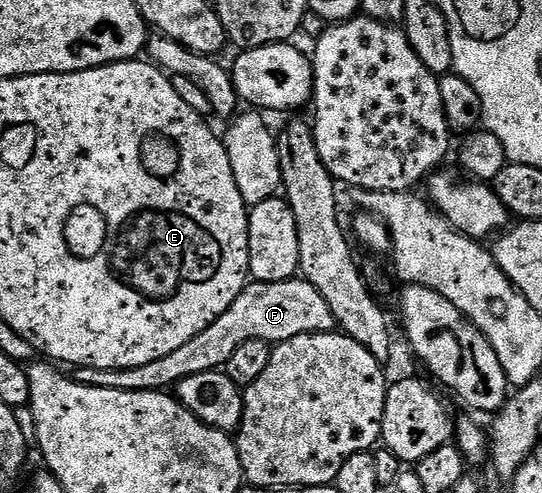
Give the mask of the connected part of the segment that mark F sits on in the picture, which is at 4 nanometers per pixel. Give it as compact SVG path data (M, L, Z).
M303 279L282 282L253 280L245 285L238 295L238 299L234 299L234 303L230 303L230 307L226 307L226 311L222 315L218 315L218 319L214 319L214 323L210 323L210 327L206 327L206 331L194 335L194 339L190 339L190 343L182 343L182 347L178 347L178 351L170 351L170 355L162 355L162 359L154 359L154 363L146 363L142 367L133 369L82 369L76 367L71 370L70 376L72 380L83 385L93 385L103 389L137 389L143 393L168 391L183 377L202 375L202 371L223 370L230 355L234 355L234 351L238 351L238 347L242 347L242 343L246 343L250 339L279 343L294 339L303 333L331 333L336 328L337 323L334 315L330 315L330 306L326 304L326 299L322 299L322 295L318 295L318 291L314 291L310 282Z

